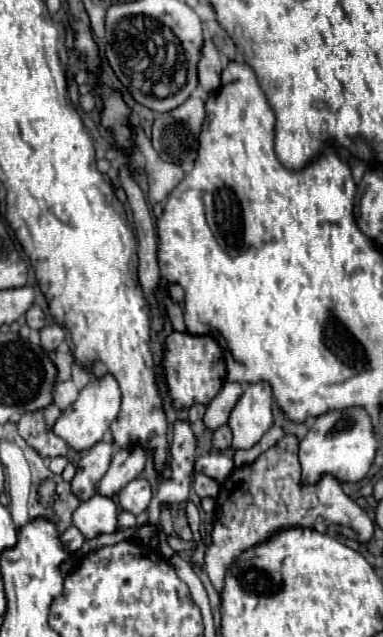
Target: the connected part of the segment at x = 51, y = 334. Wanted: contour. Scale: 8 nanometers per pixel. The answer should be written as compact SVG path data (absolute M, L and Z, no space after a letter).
M47 325L41 329L41 345L47 353L55 351L65 341L65 331L59 325Z

